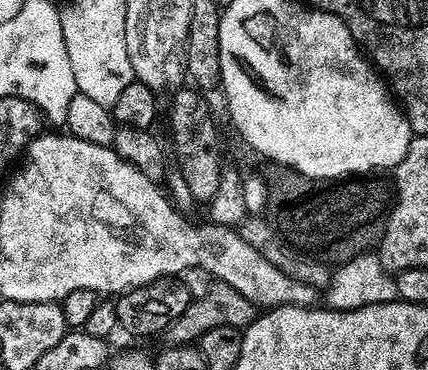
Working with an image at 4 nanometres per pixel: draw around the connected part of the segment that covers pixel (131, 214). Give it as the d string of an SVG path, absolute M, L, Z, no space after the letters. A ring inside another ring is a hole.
M40 134L27 145L22 153L22 163L27 167L25 178L49 178L51 196L47 200L49 206L45 208L45 230L51 230L51 234L45 234L47 240L51 240L53 250L45 248L45 254L53 252L53 258L57 254L57 242L59 242L59 260L39 260L47 268L49 278L55 284L29 284L19 288L17 302L26 304L50 304L61 302L73 290L93 290L100 294L115 292L122 294L133 288L140 288L151 284L154 280L175 278L183 273L187 267L203 267L211 278L220 284L233 286L237 294L241 294L253 305L263 310L272 308L314 308L320 303L320 289L309 286L305 282L297 282L297 278L289 278L269 258L264 258L245 242L245 238L239 236L238 231L230 228L220 228L219 225L210 222L204 223L204 228L194 228L184 215L174 207L168 199L168 193L162 187L158 188L156 181L147 176L137 166L133 166L128 160L123 160L114 147L93 146L93 142L81 142L81 138L70 134L63 136L46 136Z

